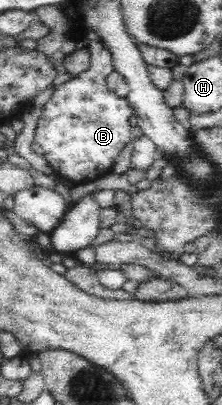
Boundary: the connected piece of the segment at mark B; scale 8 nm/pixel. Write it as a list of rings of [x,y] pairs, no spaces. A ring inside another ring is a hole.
[[[98,35],[90,40],[92,62],[88,70],[55,86],[53,95],[42,107],[35,130],[35,142],[42,147],[43,157],[64,181],[88,184],[112,173],[114,160],[122,148],[134,140],[130,116],[132,107],[107,87],[106,77],[114,67],[112,55]]]

